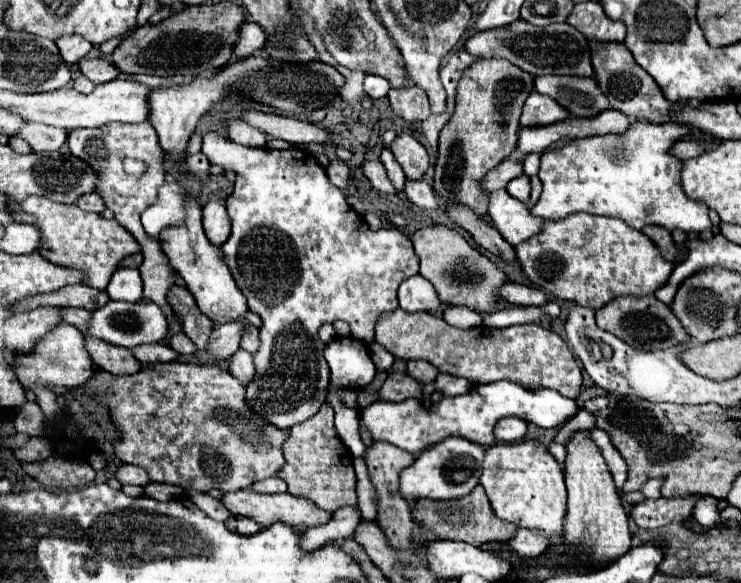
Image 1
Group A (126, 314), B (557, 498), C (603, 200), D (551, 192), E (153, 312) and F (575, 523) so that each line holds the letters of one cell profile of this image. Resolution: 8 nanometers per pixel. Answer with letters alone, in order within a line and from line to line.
A E
B
C D
F

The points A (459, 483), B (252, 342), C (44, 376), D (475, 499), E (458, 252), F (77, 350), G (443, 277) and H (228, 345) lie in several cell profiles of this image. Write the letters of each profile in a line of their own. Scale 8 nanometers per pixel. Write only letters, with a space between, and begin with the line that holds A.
A
B
C F
D
E G
H

